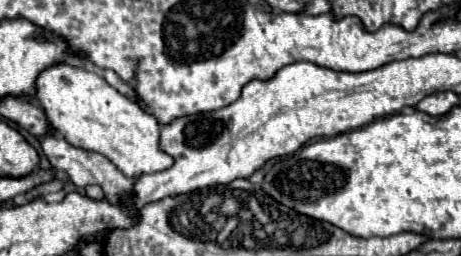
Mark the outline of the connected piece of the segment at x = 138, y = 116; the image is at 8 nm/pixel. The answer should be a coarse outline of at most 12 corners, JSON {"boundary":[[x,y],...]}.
{"boundary":[[85,65],[35,99],[63,139],[127,177],[173,165],[157,119]]}

